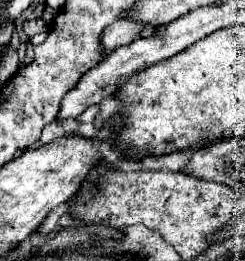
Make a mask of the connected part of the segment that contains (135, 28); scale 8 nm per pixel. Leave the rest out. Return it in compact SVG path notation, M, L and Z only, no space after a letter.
M116 20L114 24L104 28L104 34L100 36L100 46L104 52L112 52L118 46L134 42L142 32L142 28L144 26L134 20Z

